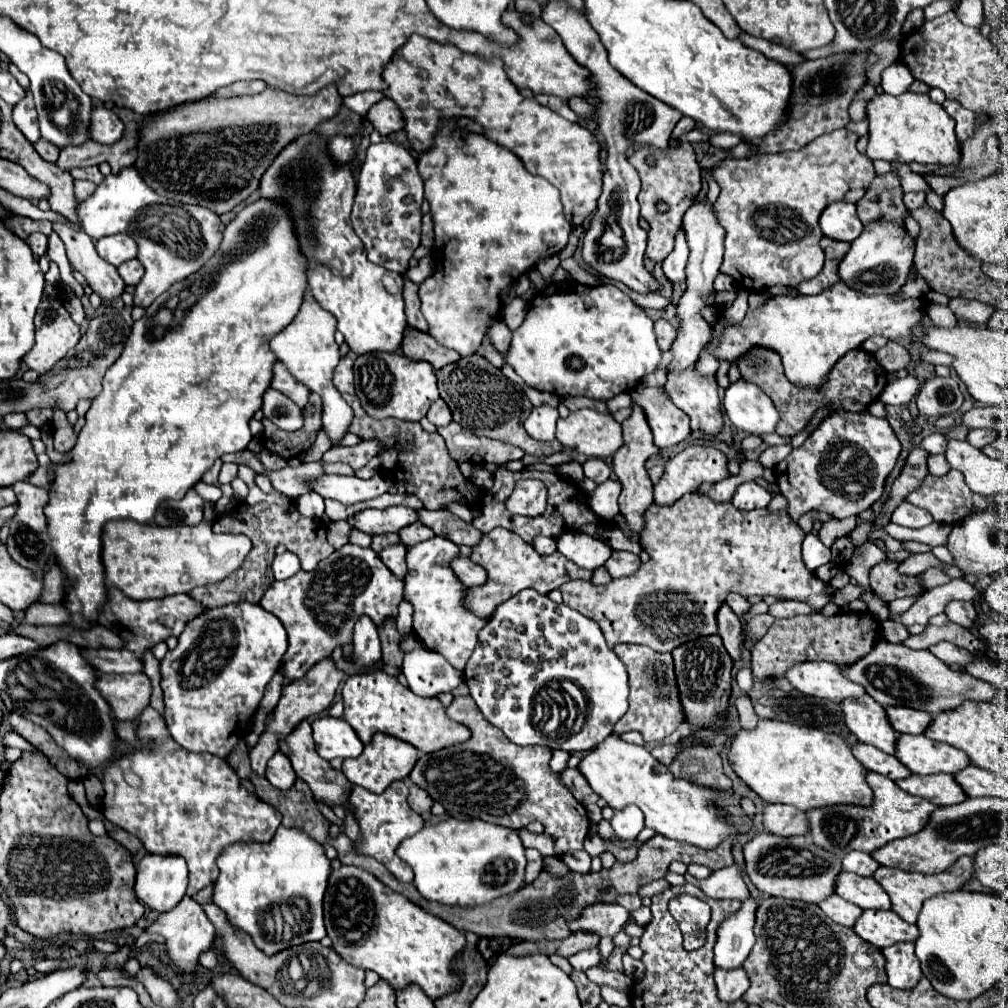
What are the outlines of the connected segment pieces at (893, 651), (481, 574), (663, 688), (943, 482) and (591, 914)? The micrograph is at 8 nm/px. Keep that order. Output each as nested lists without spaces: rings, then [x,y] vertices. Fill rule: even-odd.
[[[884,638],[872,648],[868,656],[852,664],[850,668],[842,668],[844,676],[862,684],[866,692],[884,708],[888,706],[908,706],[914,710],[924,710],[932,716],[940,712],[948,712],[958,708],[966,700],[974,702],[990,702],[1000,696],[1000,690],[984,680],[970,676],[968,672],[954,672],[944,662],[940,662],[928,650],[912,650],[908,646],[896,646],[886,642]]]
[[[458,558],[458,560],[454,560],[454,572],[456,572],[456,576],[462,580],[462,584],[464,586],[468,586],[468,588],[474,588],[474,586],[482,586],[482,584],[486,584],[486,580],[488,580],[488,574],[486,574],[486,570],[482,568],[482,566],[478,566],[478,564],[474,564],[470,558]]]
[[[618,644],[614,652],[626,664],[630,676],[630,708],[624,714],[624,718],[614,726],[614,732],[622,734],[628,730],[636,730],[644,736],[646,744],[662,742],[684,722],[678,700],[678,686],[674,680],[672,654],[658,654],[652,648],[640,644]]]
[[[950,470],[946,476],[940,476],[940,478],[928,474],[928,476],[920,482],[920,486],[918,486],[916,490],[912,490],[912,492],[906,496],[906,502],[928,510],[928,512],[932,514],[934,522],[956,524],[956,522],[964,520],[968,514],[972,514],[972,512],[982,512],[982,510],[994,508],[996,496],[982,496],[982,494],[972,492],[972,490],[966,486],[966,482],[964,482],[962,472]]]
[[[590,904],[580,912],[576,920],[570,922],[570,932],[594,932],[598,936],[614,936],[620,932],[628,918],[628,910],[620,904]]]

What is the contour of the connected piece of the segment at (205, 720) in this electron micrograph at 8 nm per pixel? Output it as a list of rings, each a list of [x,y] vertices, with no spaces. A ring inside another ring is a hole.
[[[230,604],[214,608],[214,612],[202,612],[190,620],[178,638],[178,646],[172,652],[168,650],[160,662],[166,706],[164,718],[172,738],[190,752],[210,752],[218,758],[226,758],[238,740],[248,732],[250,720],[264,696],[264,688],[276,674],[286,648],[288,638],[282,622],[258,604]]]

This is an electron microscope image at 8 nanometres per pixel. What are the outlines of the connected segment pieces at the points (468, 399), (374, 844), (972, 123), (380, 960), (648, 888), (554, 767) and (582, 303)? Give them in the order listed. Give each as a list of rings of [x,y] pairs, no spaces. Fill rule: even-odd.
[[[472,354],[460,358],[458,364],[448,364],[446,368],[440,368],[436,372],[438,376],[438,388],[440,396],[446,400],[448,408],[452,410],[454,422],[462,424],[462,428],[486,436],[492,440],[500,440],[506,444],[514,444],[522,448],[526,454],[544,458],[550,454],[556,454],[562,450],[562,444],[558,440],[554,442],[534,442],[526,430],[524,430],[524,420],[532,412],[532,402],[524,394],[522,386],[508,380],[498,368],[494,368],[484,356]]]
[[[404,780],[400,782],[394,782],[384,794],[372,794],[368,792],[366,788],[360,788],[356,786],[354,792],[352,792],[352,806],[356,810],[356,818],[358,818],[358,824],[360,824],[360,830],[362,830],[362,842],[356,842],[358,844],[358,850],[360,852],[366,852],[368,856],[376,858],[378,862],[386,864],[386,868],[402,882],[412,882],[414,880],[414,874],[412,874],[412,868],[404,862],[404,860],[398,860],[396,856],[396,848],[400,846],[402,840],[414,836],[422,826],[424,826],[424,820],[420,818],[420,814],[416,814],[406,798],[408,798],[408,784]]]
[[[946,100],[944,104],[944,110],[956,120],[956,136],[958,136],[958,142],[964,144],[966,140],[970,140],[976,132],[976,126],[978,126],[978,120],[976,120],[976,114],[962,108],[956,100]]]
[[[342,866],[330,874],[328,890],[324,896],[324,920],[328,936],[332,938],[332,948],[352,966],[376,972],[394,990],[402,990],[410,984],[418,984],[426,996],[438,1000],[462,986],[462,978],[454,970],[454,960],[462,954],[466,938],[452,924],[438,920],[430,912],[418,908],[398,892],[386,888],[376,876],[354,866]]]
[[[654,880],[654,882],[650,882],[650,884],[646,884],[646,886],[640,886],[640,890],[638,890],[638,894],[644,898],[644,896],[654,896],[654,894],[658,894],[658,892],[662,892],[664,888],[668,888],[670,884],[666,882],[666,880]]]
[[[553,750],[552,758],[550,760],[550,768],[554,772],[562,772],[567,768],[567,761],[570,754],[563,750]]]
[[[574,280],[552,282],[540,290],[530,302],[524,324],[514,330],[512,346],[506,354],[506,362],[516,374],[532,388],[552,392],[556,396],[586,396],[592,400],[610,400],[620,392],[632,390],[646,374],[654,372],[660,364],[662,352],[656,344],[654,322],[644,308],[636,306],[630,296],[612,284],[584,286]]]

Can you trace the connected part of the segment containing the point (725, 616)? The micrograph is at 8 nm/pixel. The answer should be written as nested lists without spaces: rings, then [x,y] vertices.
[[[724,604],[720,610],[718,610],[718,632],[720,632],[720,638],[730,654],[730,658],[734,662],[740,662],[742,660],[742,622],[734,616],[734,612],[730,612],[730,606]]]

